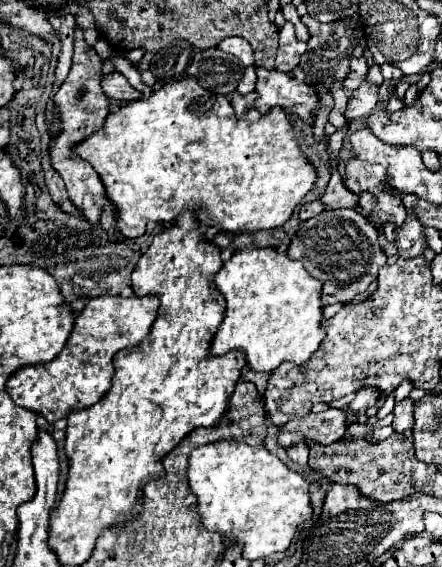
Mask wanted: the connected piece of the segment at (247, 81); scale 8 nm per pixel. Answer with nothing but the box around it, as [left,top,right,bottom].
[236,66,256,94]

